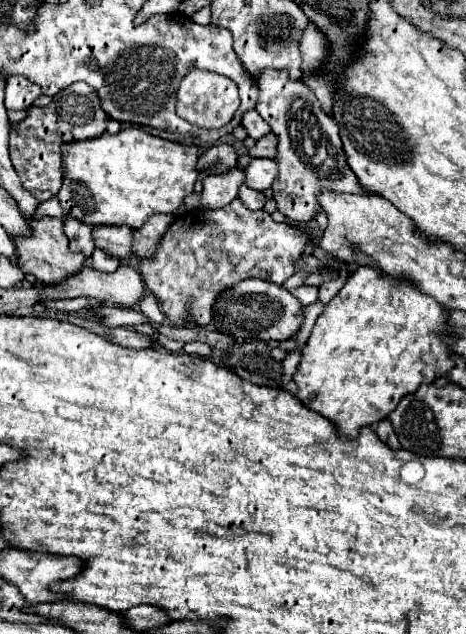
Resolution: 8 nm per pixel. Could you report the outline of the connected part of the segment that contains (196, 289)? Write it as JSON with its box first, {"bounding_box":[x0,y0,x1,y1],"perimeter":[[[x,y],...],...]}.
{"bounding_box":[140,199,308,327],"perimeter":[[[238,199],[224,209],[216,211],[188,211],[176,217],[152,259],[140,263],[140,275],[146,287],[158,297],[164,315],[172,325],[184,327],[186,321],[194,321],[198,327],[206,327],[212,321],[212,305],[218,299],[218,291],[232,287],[242,279],[264,279],[282,285],[290,275],[294,275],[294,261],[302,255],[308,237],[290,223],[276,223],[268,213],[252,213]]]}

